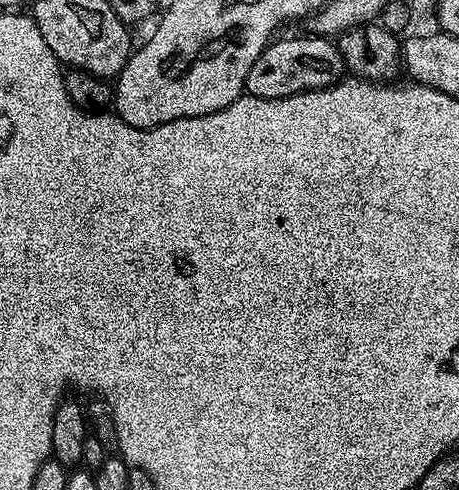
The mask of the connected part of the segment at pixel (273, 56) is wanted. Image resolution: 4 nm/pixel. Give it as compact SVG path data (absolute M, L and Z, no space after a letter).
M315 34L288 36L285 40L273 39L258 54L244 83L245 91L254 97L282 98L296 92L312 92L316 88L328 88L345 75L344 59L339 47L331 39Z

